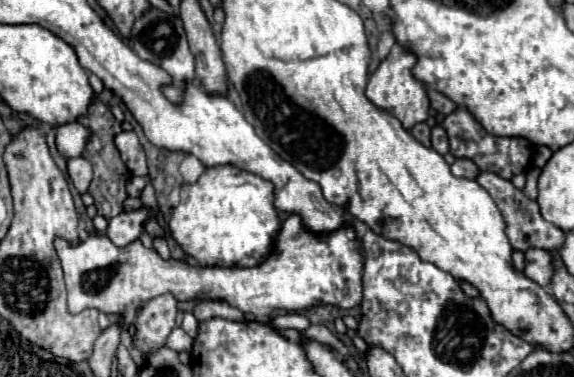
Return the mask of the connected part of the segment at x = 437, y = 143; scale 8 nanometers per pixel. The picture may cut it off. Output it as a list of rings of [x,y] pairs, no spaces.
[[[440,125],[432,127],[432,147],[440,155],[446,155],[448,153],[448,135],[446,135],[446,131]]]

